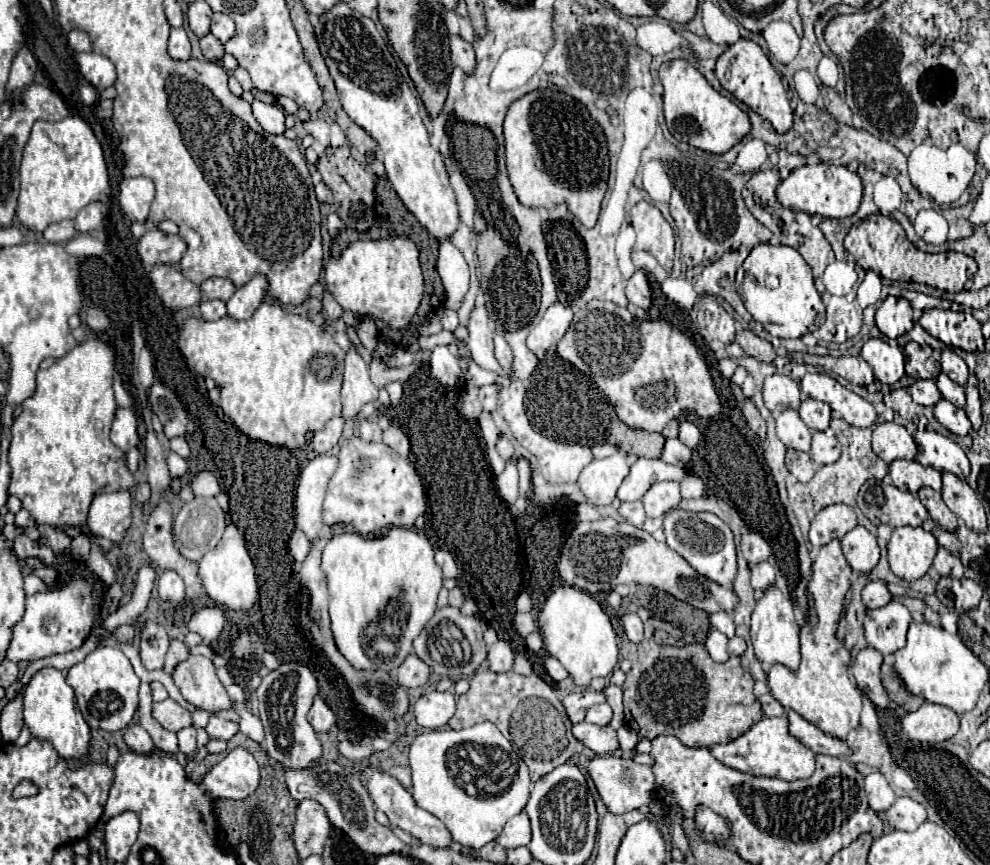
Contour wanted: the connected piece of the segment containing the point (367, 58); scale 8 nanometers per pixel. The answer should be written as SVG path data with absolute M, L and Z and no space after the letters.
M344 2L336 4L330 12L326 12L324 16L318 18L316 38L318 38L320 52L328 64L330 76L334 78L334 84L336 84L336 90L338 90L338 96L342 100L346 114L380 144L380 148L384 152L386 176L388 176L388 182L392 184L396 196L402 200L402 204L408 208L408 212L412 212L416 216L416 220L434 238L450 240L452 232L456 232L456 228L460 226L458 198L450 184L442 154L436 148L432 148L432 144L430 144L430 134L428 134L426 126L422 124L422 118L418 112L418 98L412 94L408 82L400 74L386 40L376 30L376 26L370 18L348 8Z

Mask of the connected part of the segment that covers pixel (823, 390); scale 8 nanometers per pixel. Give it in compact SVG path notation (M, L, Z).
M806 374L800 382L800 390L808 398L830 404L830 408L852 426L866 428L876 420L876 410L868 400L844 388L828 374Z

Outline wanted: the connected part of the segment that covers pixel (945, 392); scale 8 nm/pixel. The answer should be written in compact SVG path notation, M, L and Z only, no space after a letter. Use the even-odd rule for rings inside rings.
M940 374L940 376L936 378L936 384L938 384L938 390L942 392L942 396L944 396L948 402L952 402L952 404L958 406L958 408L964 408L966 396L964 396L964 388L962 388L960 384L952 382L946 374Z

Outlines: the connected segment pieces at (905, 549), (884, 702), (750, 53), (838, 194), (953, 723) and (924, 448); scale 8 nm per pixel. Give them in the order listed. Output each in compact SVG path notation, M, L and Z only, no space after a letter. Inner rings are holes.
M902 526L892 532L888 542L888 562L892 572L902 580L918 580L932 566L938 542L932 532Z
M864 648L858 652L858 656L852 662L852 676L856 680L856 686L860 692L876 706L886 710L890 706L888 692L884 690L880 682L880 666L882 666L882 654L874 648Z
M740 38L736 44L728 46L728 50L716 60L716 76L720 84L740 102L744 102L748 108L752 108L758 116L768 120L772 128L780 134L788 132L794 124L794 112L790 108L790 98L782 86L782 80L774 66L770 64L768 56L762 52L762 48L750 40Z
M820 162L816 166L802 166L792 170L790 176L776 188L776 198L784 208L794 212L806 212L810 216L820 214L822 218L848 218L860 206L862 182L860 176L850 172L846 166L830 166Z
M922 704L916 712L910 712L902 720L902 728L914 742L936 744L950 740L960 728L960 716L940 704Z
M918 430L914 434L914 442L918 446L916 460L922 466L932 466L940 472L952 472L960 478L968 476L970 462L956 442L930 430Z

